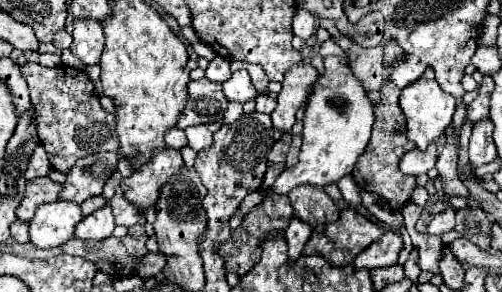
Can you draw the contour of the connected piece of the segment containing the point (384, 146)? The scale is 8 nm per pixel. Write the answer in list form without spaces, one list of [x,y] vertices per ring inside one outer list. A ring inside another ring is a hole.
[[[386,83],[386,85],[382,85],[380,95],[382,95],[382,101],[376,103],[376,107],[374,107],[376,121],[372,127],[370,145],[366,147],[366,153],[362,153],[362,157],[358,159],[358,165],[354,167],[352,177],[360,189],[384,197],[394,211],[400,211],[412,197],[412,191],[416,187],[416,177],[402,175],[402,171],[398,169],[398,161],[402,159],[402,155],[406,151],[414,149],[416,145],[406,139],[406,119],[404,119],[402,109],[398,107],[400,89],[392,83]]]

